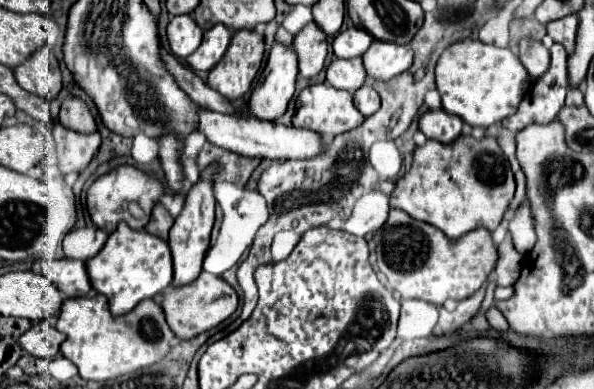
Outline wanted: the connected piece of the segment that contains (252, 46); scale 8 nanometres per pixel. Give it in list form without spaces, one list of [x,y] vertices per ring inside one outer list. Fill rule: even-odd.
[[[237,30],[223,60],[209,72],[207,86],[229,102],[243,98],[261,68],[263,50],[263,34],[255,30]]]

